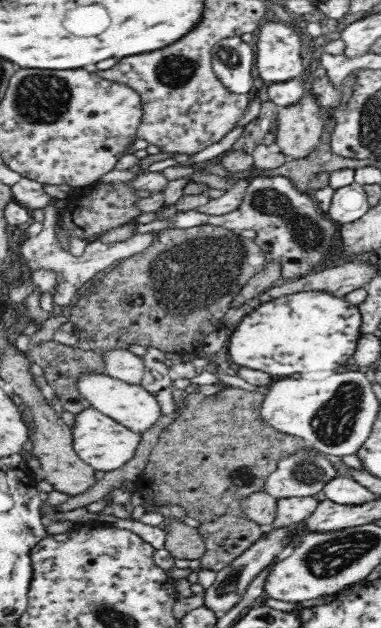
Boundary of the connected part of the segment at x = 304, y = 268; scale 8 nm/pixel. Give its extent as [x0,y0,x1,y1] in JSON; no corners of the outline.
[155,176,340,280]

